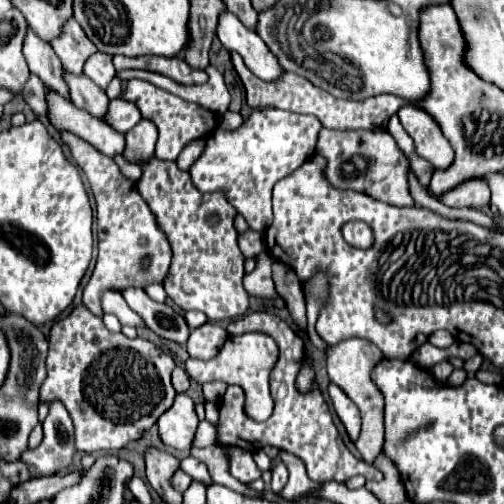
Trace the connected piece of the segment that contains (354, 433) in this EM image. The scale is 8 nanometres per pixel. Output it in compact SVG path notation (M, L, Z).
M329 384L327 388L329 396L331 396L331 402L335 406L335 412L337 416L341 418L341 422L345 424L351 440L355 442L357 436L359 436L359 430L361 430L361 416L359 416L359 408L353 404L353 400L337 386L337 384Z

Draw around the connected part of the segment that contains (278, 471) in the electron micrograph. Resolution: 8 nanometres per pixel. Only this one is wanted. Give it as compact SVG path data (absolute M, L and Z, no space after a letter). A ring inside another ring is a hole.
M277 460L277 462L275 462L275 468L271 470L271 490L273 490L273 492L279 492L279 490L285 486L287 476L289 476L287 466L285 466L281 460Z

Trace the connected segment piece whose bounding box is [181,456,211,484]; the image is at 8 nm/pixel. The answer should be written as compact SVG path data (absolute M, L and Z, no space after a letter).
M189 456L189 458L181 460L181 470L187 472L189 476L193 476L193 478L205 482L205 484L211 484L211 480L209 480L209 472L207 472L205 464L199 462L197 458L191 458L191 456Z

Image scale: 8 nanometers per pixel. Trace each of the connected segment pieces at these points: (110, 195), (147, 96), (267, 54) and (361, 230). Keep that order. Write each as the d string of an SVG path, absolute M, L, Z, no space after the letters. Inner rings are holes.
M59 130L61 140L69 146L75 164L85 172L91 192L97 202L97 240L99 240L99 256L91 280L83 290L83 304L95 314L103 316L101 296L107 290L123 292L127 288L145 288L155 282L163 282L168 274L171 262L171 246L165 232L159 228L151 208L145 204L141 194L137 192L135 182L125 178L113 158L101 156L89 142L73 136L67 130ZM149 256L149 268L141 268L141 258Z
M129 80L123 96L139 106L143 118L149 118L149 120L155 122L155 126L159 130L157 156L161 160L177 160L179 152L183 150L183 146L189 140L209 136L217 126L217 114L213 114L211 110L201 108L201 106L197 106L193 102L185 102L185 100L181 100L181 98L177 98L177 96L149 84L149 82L143 82L143 80Z
M231 12L221 14L217 36L221 44L229 52L237 52L247 68L261 80L275 82L285 74L279 58L267 48L267 44L255 32L249 32Z
M347 222L341 232L343 238L357 248L369 248L369 244L373 244L373 232L365 222Z

